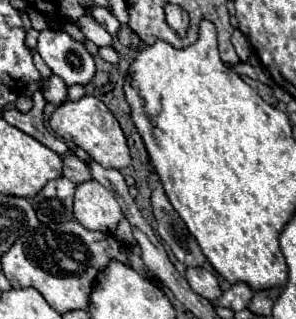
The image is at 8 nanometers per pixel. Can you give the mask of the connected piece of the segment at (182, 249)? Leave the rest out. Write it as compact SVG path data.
M155 174L149 176L149 186L153 190L151 204L153 204L153 214L157 218L157 224L159 224L159 228L157 228L159 236L167 242L167 246L173 250L173 254L179 262L183 262L185 266L203 266L205 264L203 252L199 250L195 238L189 234L189 230L183 224L183 220L179 218L179 214L169 204L169 200L161 188L161 182Z

